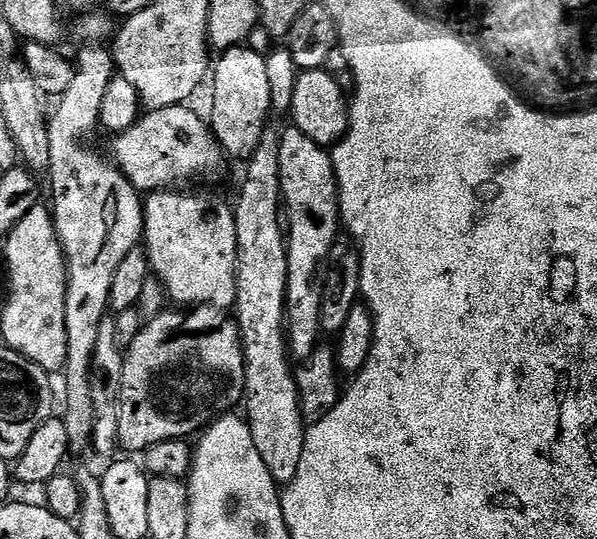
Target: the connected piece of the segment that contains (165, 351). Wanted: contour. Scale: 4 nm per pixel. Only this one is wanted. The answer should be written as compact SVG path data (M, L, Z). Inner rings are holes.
M206 304L194 307L190 312L171 309L143 324L136 338L125 346L121 404L117 412L117 436L124 451L145 452L162 442L190 439L190 434L195 436L206 430L216 418L234 411L235 405L238 402L240 405L245 398L247 359L243 356L238 321L227 319L222 309Z

